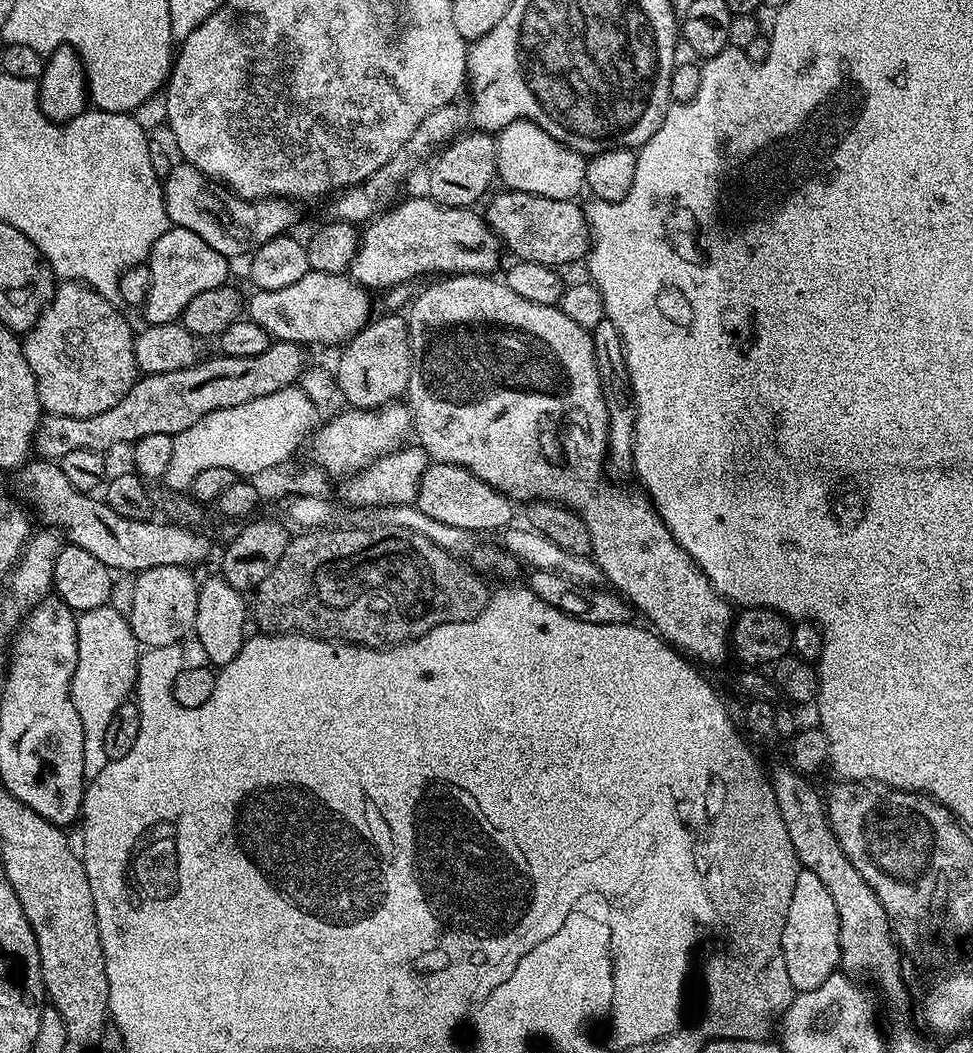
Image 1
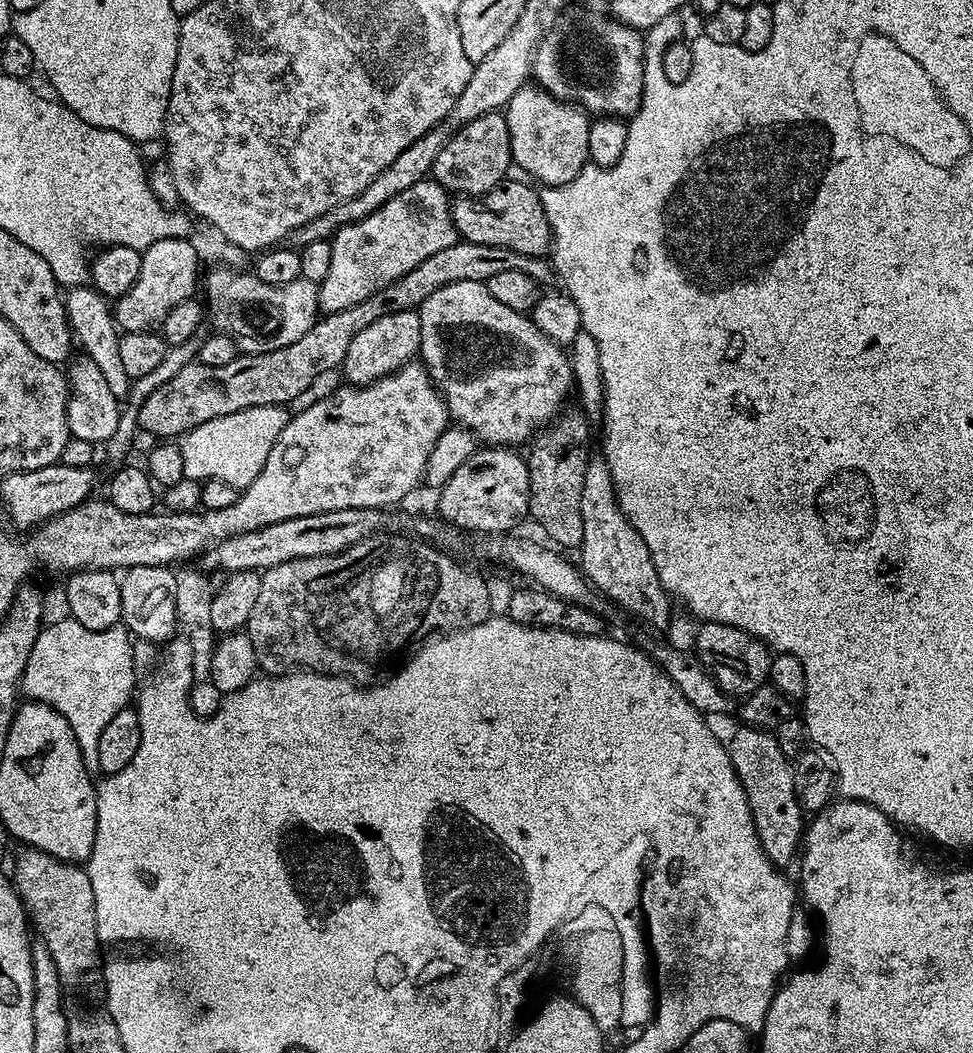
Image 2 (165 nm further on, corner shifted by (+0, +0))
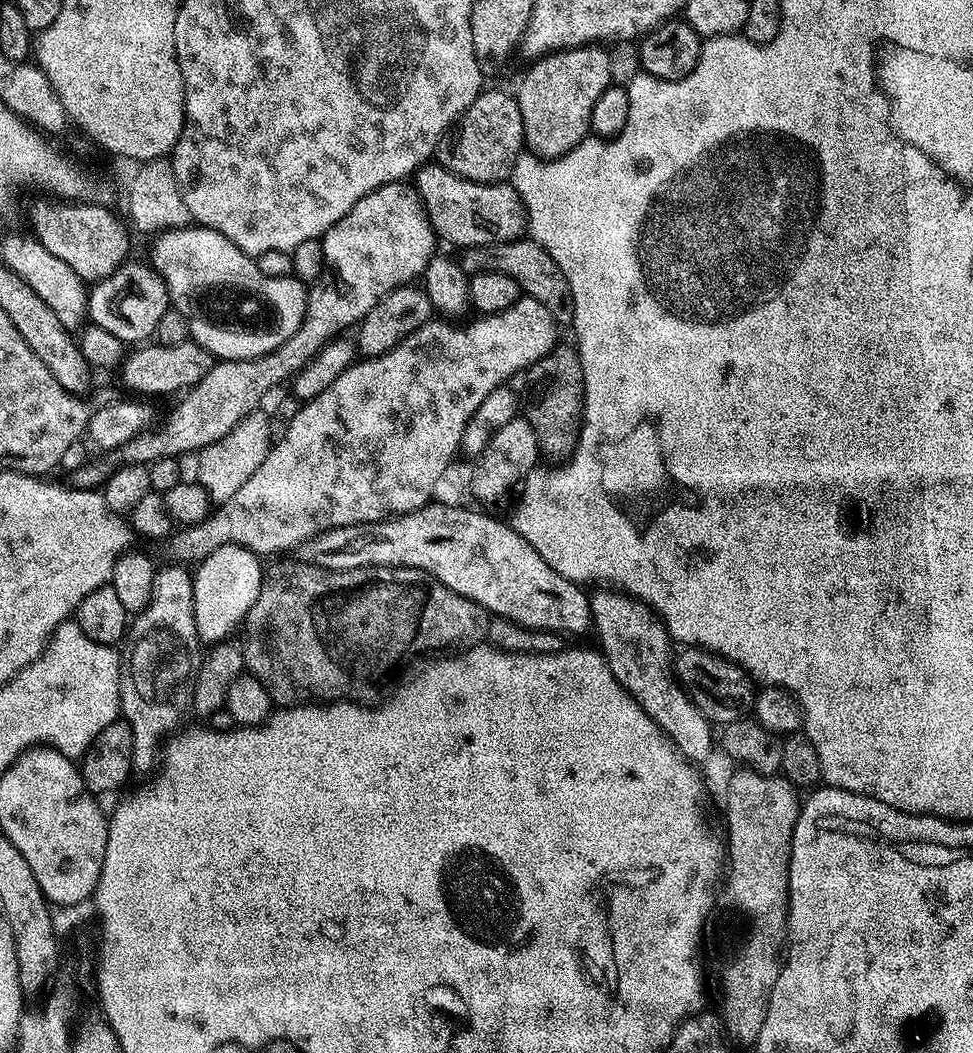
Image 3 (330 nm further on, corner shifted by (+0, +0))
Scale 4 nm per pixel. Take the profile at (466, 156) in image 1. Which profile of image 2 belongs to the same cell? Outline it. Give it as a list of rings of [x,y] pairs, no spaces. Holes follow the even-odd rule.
[[[503,111],[482,114],[474,122],[455,129],[442,146],[434,162],[431,175],[445,190],[462,196],[483,196],[491,188],[497,188],[513,167],[510,150],[510,130],[506,126]]]

